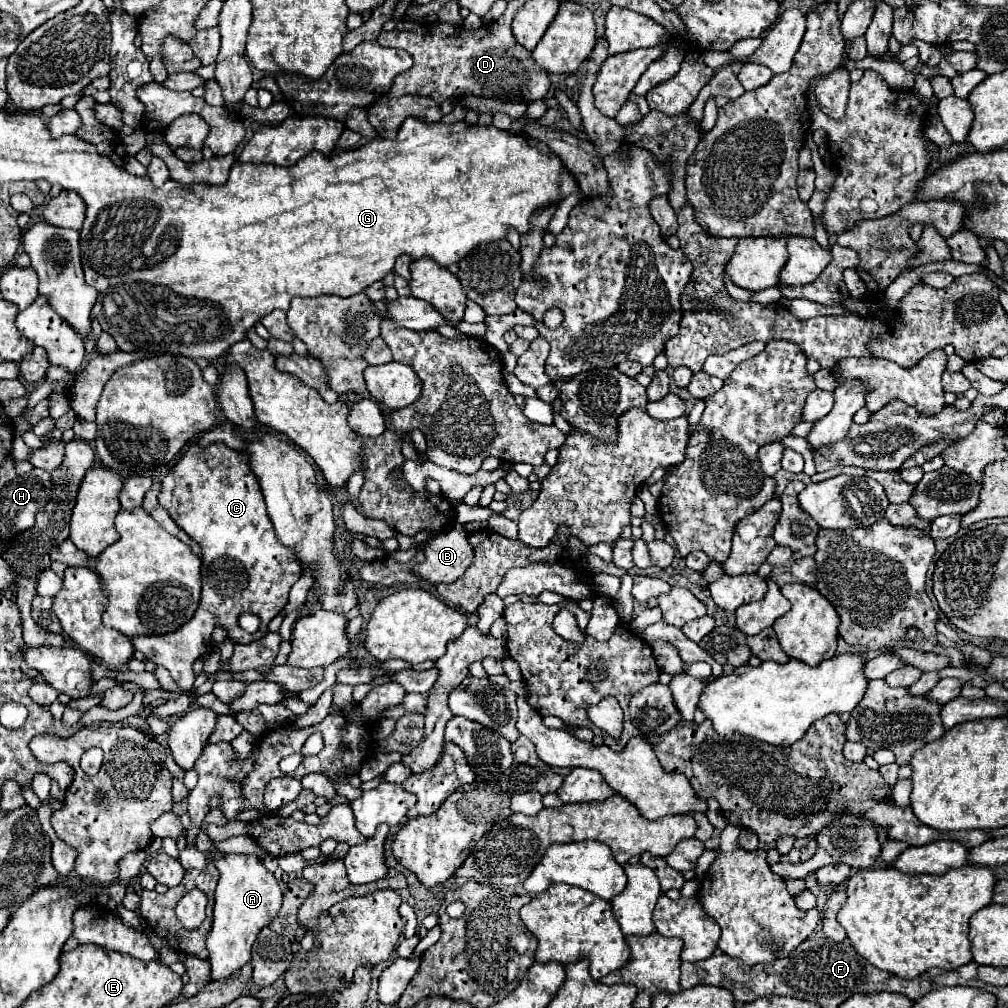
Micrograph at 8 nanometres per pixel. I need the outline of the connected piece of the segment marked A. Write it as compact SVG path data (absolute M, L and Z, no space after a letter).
M222 854L222 858L214 858L214 866L220 872L220 880L216 886L214 922L212 930L208 932L206 946L210 952L208 962L212 966L210 978L218 980L230 976L234 970L250 962L250 950L258 938L258 932L278 918L282 906L282 890L274 874L266 870L258 856Z

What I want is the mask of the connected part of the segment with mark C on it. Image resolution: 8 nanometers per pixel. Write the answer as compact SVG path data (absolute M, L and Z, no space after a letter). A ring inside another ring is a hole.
M218 442L206 448L192 444L162 480L158 500L172 520L202 546L202 600L194 618L176 632L166 636L134 636L132 644L156 666L164 666L180 690L190 692L194 686L192 664L210 652L214 626L224 626L230 640L240 644L262 638L268 632L268 622L284 610L288 592L302 570L294 552L274 536L262 488L248 466L248 456L226 444ZM242 612L260 616L262 624L256 634L248 634L238 626Z

